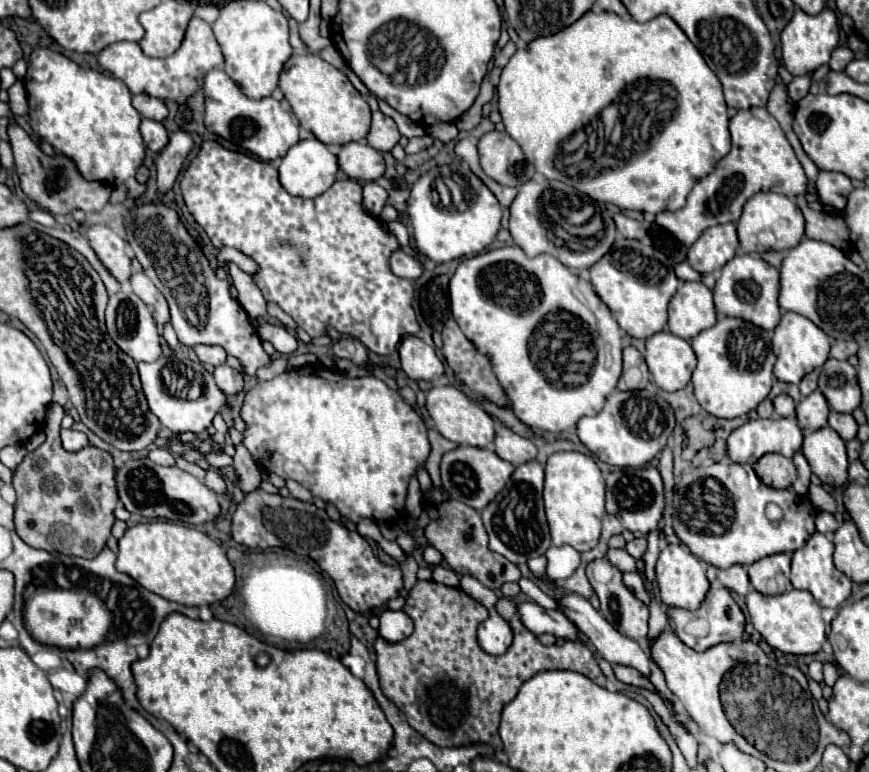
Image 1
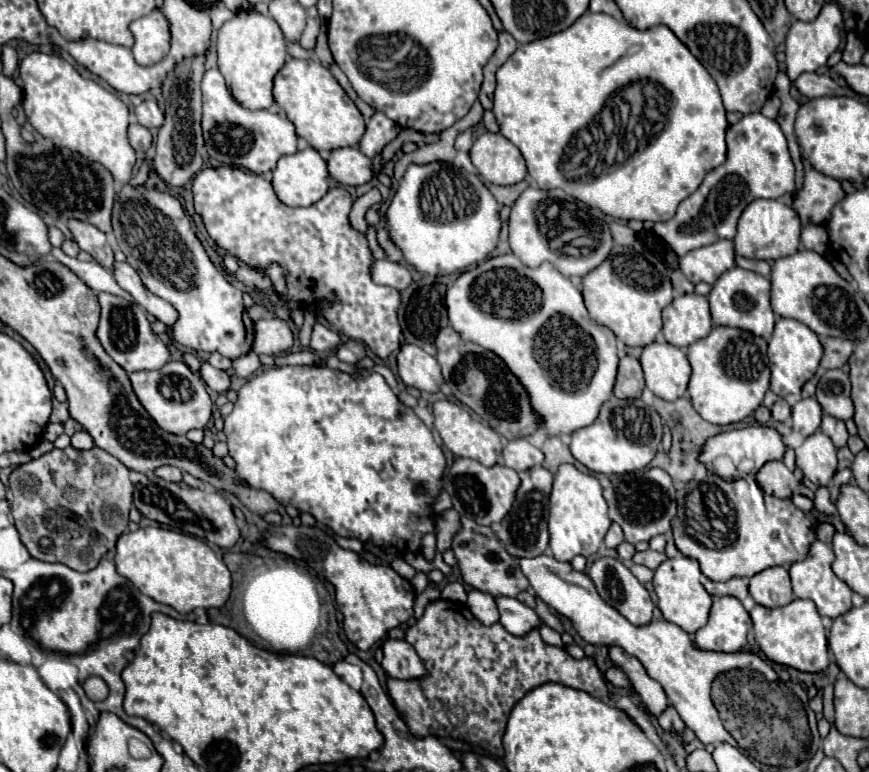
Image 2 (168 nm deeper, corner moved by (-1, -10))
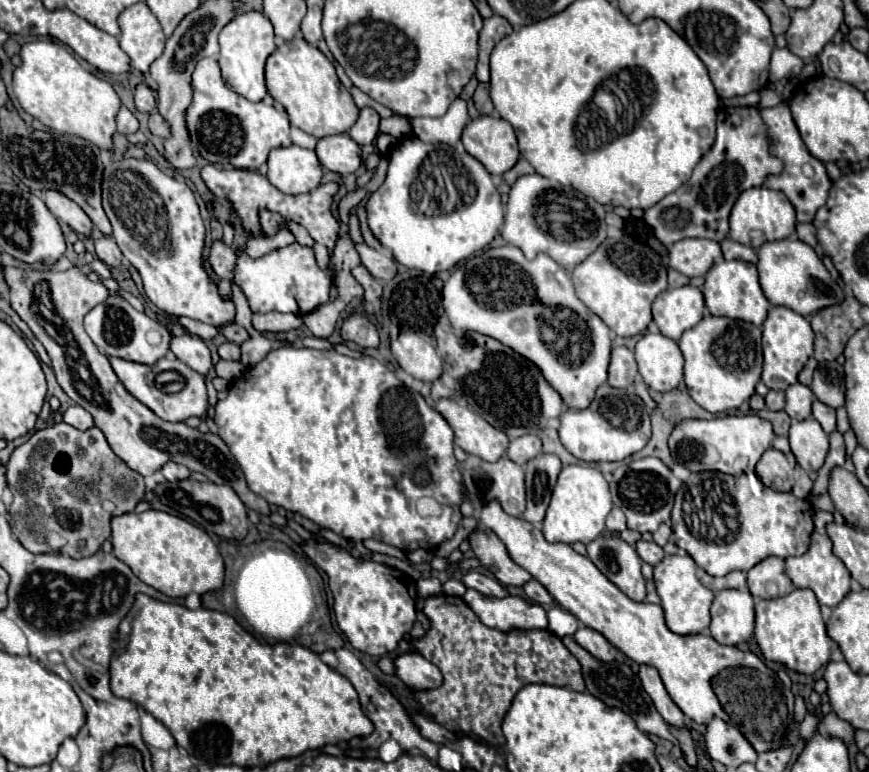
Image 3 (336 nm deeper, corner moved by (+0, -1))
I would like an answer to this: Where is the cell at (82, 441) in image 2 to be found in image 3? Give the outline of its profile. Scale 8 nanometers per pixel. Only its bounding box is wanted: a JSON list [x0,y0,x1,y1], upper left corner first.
[63,405,94,431]

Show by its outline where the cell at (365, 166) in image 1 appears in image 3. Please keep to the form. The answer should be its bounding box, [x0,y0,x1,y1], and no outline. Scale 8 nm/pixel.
[315,133,363,175]

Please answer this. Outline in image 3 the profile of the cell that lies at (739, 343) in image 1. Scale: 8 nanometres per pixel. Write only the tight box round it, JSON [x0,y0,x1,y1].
[679,313,763,413]

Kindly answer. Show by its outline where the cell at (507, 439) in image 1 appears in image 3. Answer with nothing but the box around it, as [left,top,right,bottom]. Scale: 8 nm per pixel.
[507,435,541,465]

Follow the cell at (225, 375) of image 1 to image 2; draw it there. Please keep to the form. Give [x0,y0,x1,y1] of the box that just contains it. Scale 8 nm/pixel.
[200,362,230,392]

